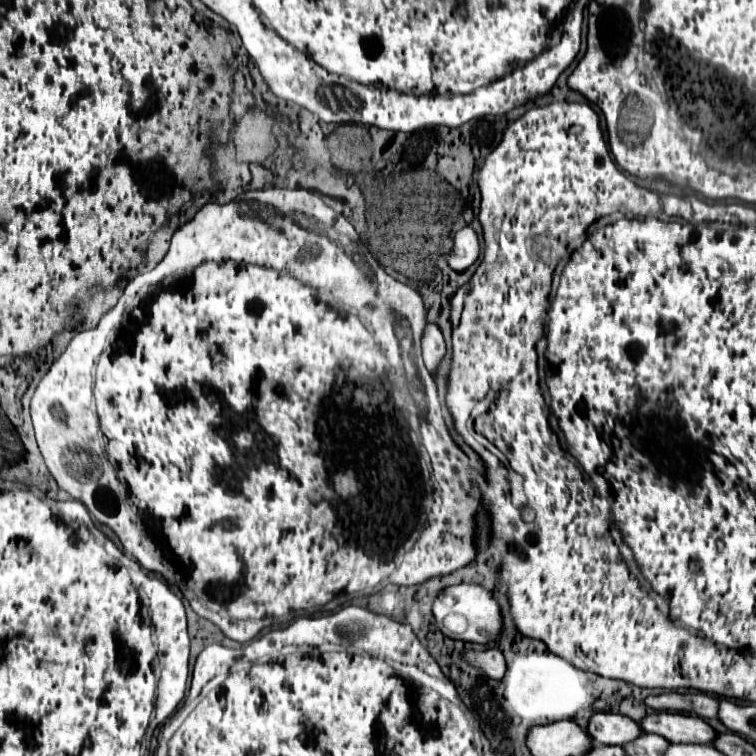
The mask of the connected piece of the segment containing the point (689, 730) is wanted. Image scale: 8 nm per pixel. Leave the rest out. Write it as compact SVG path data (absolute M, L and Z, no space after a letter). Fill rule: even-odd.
M653 713L641 721L645 733L663 735L669 743L713 745L717 731L701 717L683 713Z

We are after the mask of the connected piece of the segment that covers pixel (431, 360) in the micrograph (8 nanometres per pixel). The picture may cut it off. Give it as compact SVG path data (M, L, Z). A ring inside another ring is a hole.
M427 323L425 335L423 335L423 359L425 359L425 367L429 369L431 375L437 373L443 357L445 357L445 341L443 335L439 331L437 325Z

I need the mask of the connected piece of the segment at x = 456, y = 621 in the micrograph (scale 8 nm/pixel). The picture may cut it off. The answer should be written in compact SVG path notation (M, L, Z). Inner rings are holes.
M453 585L443 589L435 599L433 615L435 615L435 625L451 639L487 645L491 641L497 641L503 631L503 617L499 603L495 595L481 585Z

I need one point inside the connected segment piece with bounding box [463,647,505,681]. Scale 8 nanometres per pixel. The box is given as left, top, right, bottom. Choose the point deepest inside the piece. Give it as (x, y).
(492, 663)

